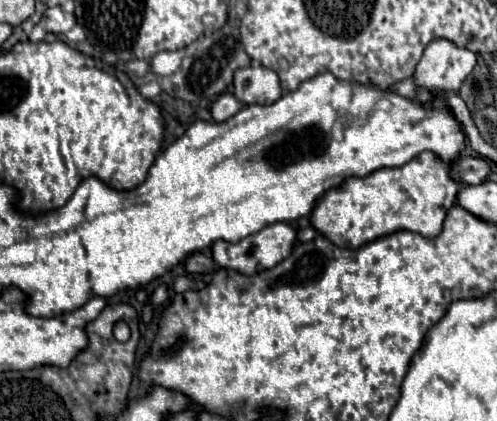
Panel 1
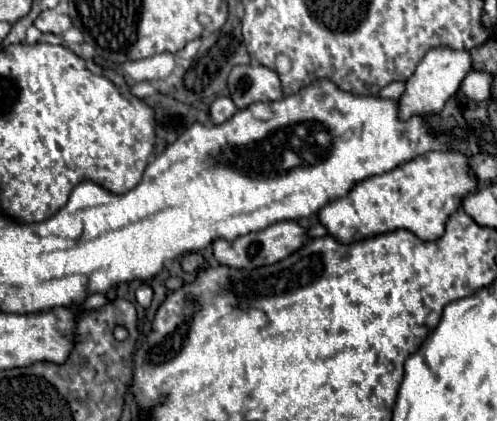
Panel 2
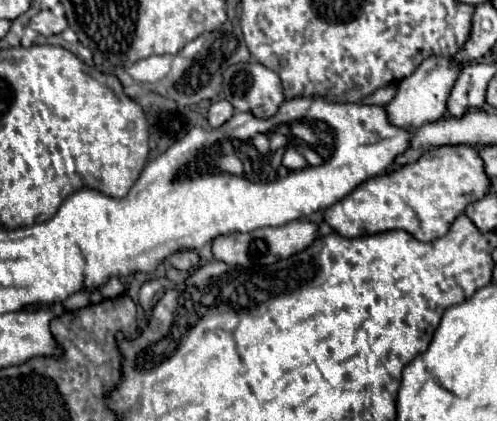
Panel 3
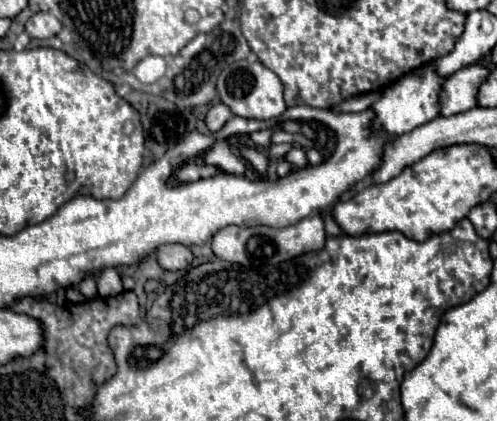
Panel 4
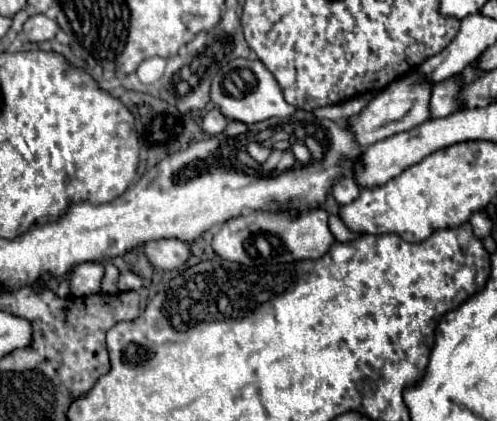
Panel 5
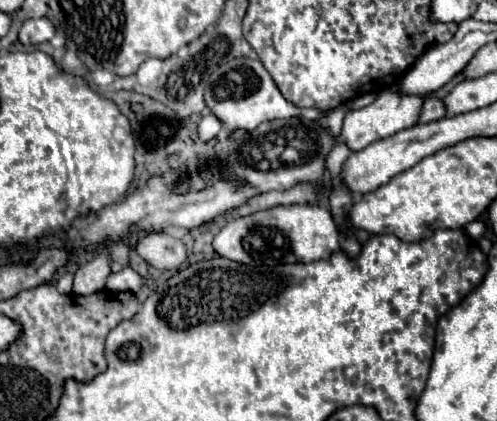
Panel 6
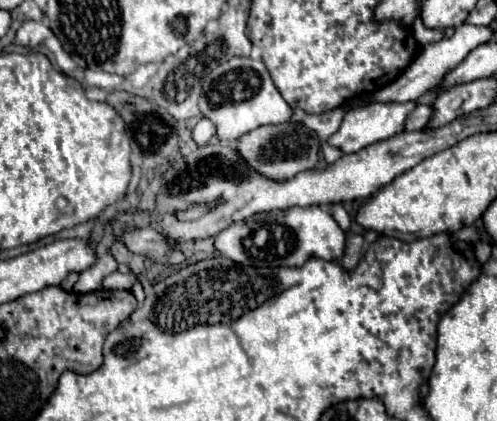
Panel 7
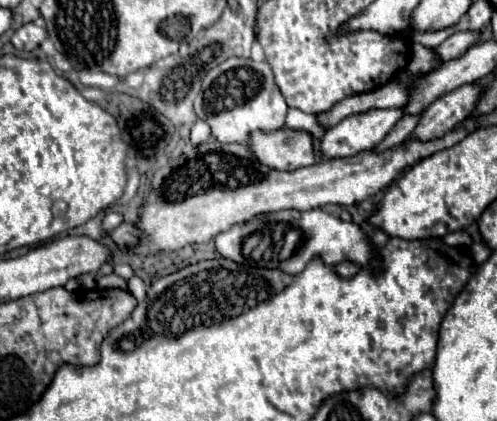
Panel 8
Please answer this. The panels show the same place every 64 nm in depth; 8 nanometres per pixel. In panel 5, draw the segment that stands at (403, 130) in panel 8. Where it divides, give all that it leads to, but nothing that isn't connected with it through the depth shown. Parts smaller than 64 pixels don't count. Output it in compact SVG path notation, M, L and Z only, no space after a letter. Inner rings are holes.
M456 78L436 84L432 88L432 98L430 98L430 118L450 116L452 112L456 112L458 110L458 102L456 102L458 90L460 90L460 84L456 82Z

